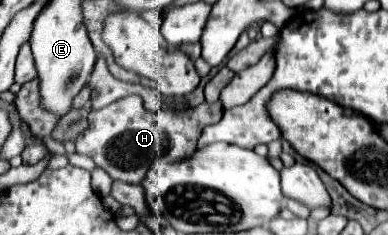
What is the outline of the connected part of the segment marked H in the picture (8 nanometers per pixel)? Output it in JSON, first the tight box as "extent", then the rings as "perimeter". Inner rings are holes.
{"extent":[75,95,223,183],"perimeter":[[[137,95],[123,97],[111,103],[105,109],[89,113],[89,127],[77,135],[75,145],[79,155],[87,155],[95,161],[97,167],[109,173],[111,179],[119,179],[125,183],[141,183],[151,169],[153,161],[161,165],[169,165],[173,161],[183,161],[191,157],[197,149],[197,139],[201,129],[217,123],[223,115],[221,101],[207,103],[193,109],[167,109],[147,113],[141,99]],[[181,115],[181,117],[179,117]]]}

